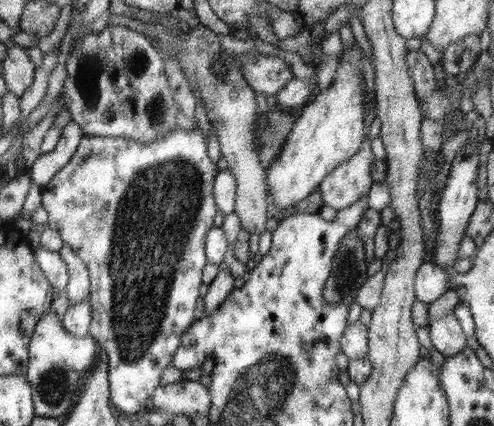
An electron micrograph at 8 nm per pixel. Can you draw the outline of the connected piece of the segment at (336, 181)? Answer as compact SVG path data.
M365 140L363 148L351 160L338 166L318 186L323 206L344 210L368 194L373 183L370 176L370 164L373 160L370 140Z

